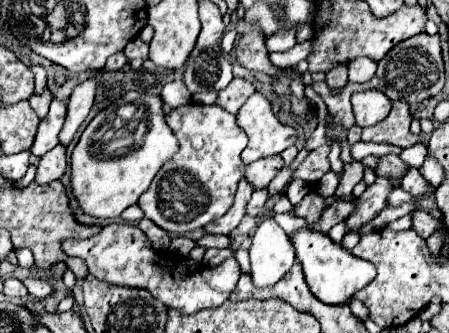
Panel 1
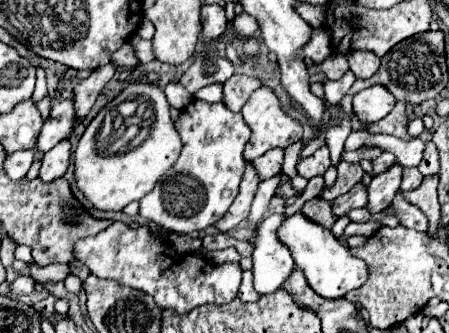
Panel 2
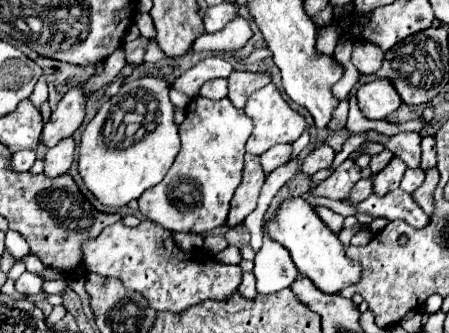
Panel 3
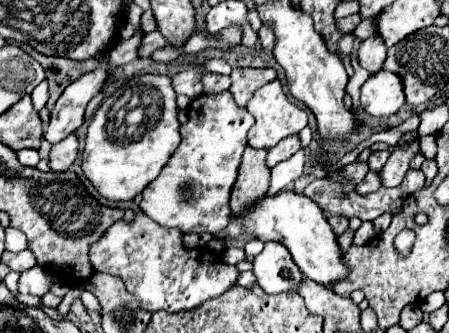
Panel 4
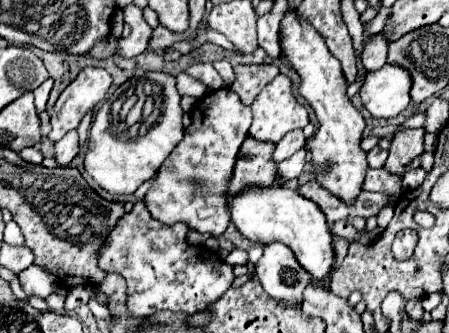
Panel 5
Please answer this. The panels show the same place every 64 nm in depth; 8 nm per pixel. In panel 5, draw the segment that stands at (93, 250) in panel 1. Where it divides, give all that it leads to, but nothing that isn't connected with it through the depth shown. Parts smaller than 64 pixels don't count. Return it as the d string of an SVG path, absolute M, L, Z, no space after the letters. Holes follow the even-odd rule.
M136 202L132 212L124 214L116 228L108 234L104 248L100 248L98 264L104 272L116 272L124 276L128 284L128 312L132 316L152 316L158 310L196 314L216 302L234 282L232 266L226 264L210 250L190 246L186 242L188 226L160 224L144 208L144 202Z

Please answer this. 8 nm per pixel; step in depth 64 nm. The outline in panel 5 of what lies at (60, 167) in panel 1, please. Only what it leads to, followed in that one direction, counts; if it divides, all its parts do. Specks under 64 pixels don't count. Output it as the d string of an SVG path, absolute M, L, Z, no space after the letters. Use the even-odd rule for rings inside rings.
M72 130L54 144L54 160L58 166L64 168L74 160L76 154L78 154L78 132Z

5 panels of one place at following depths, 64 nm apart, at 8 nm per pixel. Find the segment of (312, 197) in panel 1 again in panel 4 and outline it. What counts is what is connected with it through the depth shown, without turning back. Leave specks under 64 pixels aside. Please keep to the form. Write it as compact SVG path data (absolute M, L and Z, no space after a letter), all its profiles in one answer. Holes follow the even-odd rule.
M324 212L324 216L330 222L330 226L332 226L336 236L340 236L344 230L348 230L348 220L346 218L342 218L342 216L328 216L328 212Z

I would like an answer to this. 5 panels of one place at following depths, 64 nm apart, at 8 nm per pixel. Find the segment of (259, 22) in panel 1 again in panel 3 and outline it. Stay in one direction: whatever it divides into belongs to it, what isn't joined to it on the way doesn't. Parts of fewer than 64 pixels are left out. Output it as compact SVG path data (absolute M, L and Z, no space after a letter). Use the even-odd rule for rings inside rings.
M236 16L236 20L232 20L224 30L216 32L216 34L202 34L192 44L192 52L202 52L202 50L234 52L234 50L240 50L250 38L252 38L250 22L242 16Z

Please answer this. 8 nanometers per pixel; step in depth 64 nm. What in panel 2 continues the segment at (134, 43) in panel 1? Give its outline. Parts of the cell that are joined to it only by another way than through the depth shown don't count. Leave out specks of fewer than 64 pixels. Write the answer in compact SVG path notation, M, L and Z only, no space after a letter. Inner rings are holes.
M134 34L128 44L132 46L132 50L136 52L136 58L138 58L140 62L152 62L152 60L154 60L154 54L152 54L152 48L150 48L152 44L146 42L146 40L142 40L138 34Z

